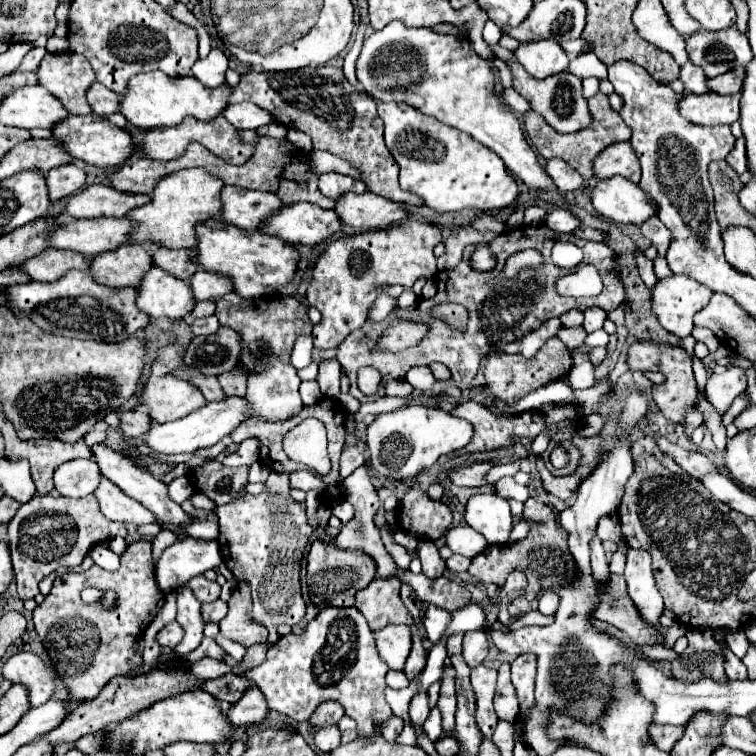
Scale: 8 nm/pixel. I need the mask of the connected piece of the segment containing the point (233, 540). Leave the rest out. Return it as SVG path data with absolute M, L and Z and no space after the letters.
M271 472L267 478L267 490L259 496L243 496L227 506L217 508L219 516L219 538L217 542L221 544L221 556L227 568L237 576L237 578L247 578L251 584L253 592L253 622L265 626L269 630L269 640L267 646L273 646L279 640L277 628L281 624L295 626L305 618L307 606L301 596L301 558L307 548L307 540L313 534L313 528L307 524L307 514L305 514L305 504L291 500L289 496L289 480L287 474Z

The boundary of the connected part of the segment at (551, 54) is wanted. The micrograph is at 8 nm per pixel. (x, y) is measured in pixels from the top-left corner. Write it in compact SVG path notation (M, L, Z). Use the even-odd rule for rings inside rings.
M553 40L525 42L513 52L519 64L535 78L547 78L561 70L567 70L569 58L567 52Z

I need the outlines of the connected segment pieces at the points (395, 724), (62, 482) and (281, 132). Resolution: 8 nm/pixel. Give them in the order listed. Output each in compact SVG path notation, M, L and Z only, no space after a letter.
M393 716L393 718L389 718L387 722L383 723L381 733L387 741L394 742L396 737L402 732L403 728L404 721L397 716Z
M69 460L55 470L55 490L67 498L83 498L99 484L99 466L95 460Z
M273 122L273 124L269 124L269 126L261 126L261 130L257 130L257 132L265 134L265 136L269 136L269 138L277 138L277 140L281 140L281 138L285 138L287 128L281 126L281 124L277 124L277 122Z

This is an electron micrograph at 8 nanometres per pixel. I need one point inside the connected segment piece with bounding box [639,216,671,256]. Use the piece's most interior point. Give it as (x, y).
(655, 230)

